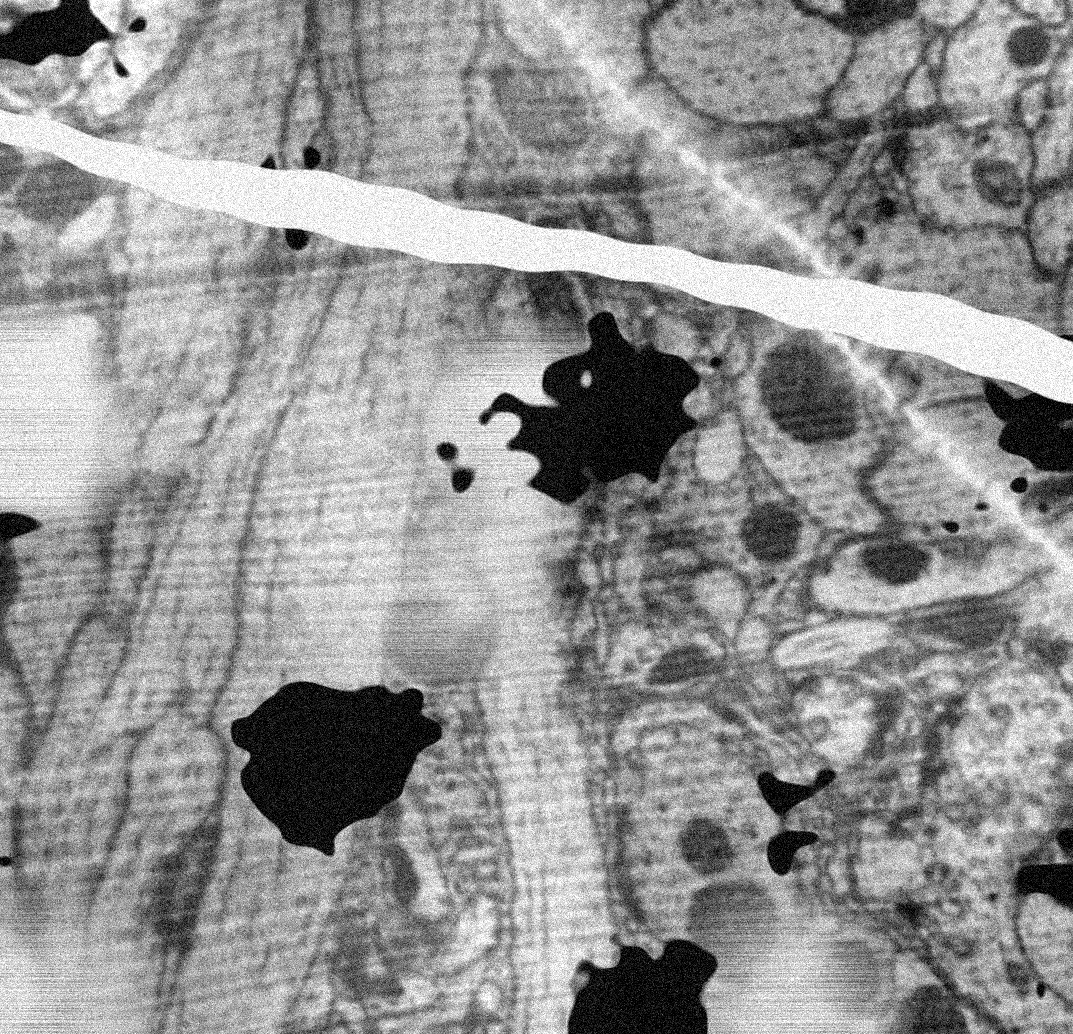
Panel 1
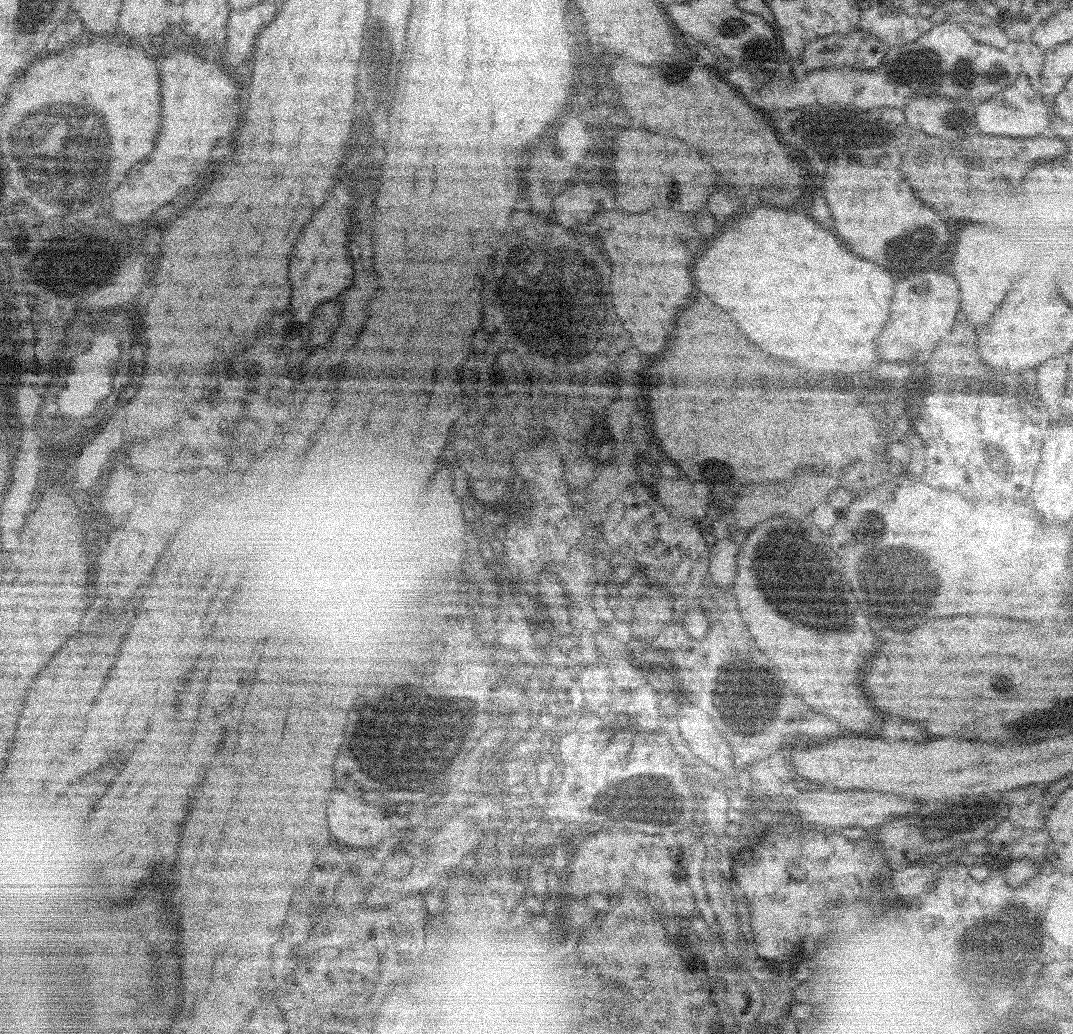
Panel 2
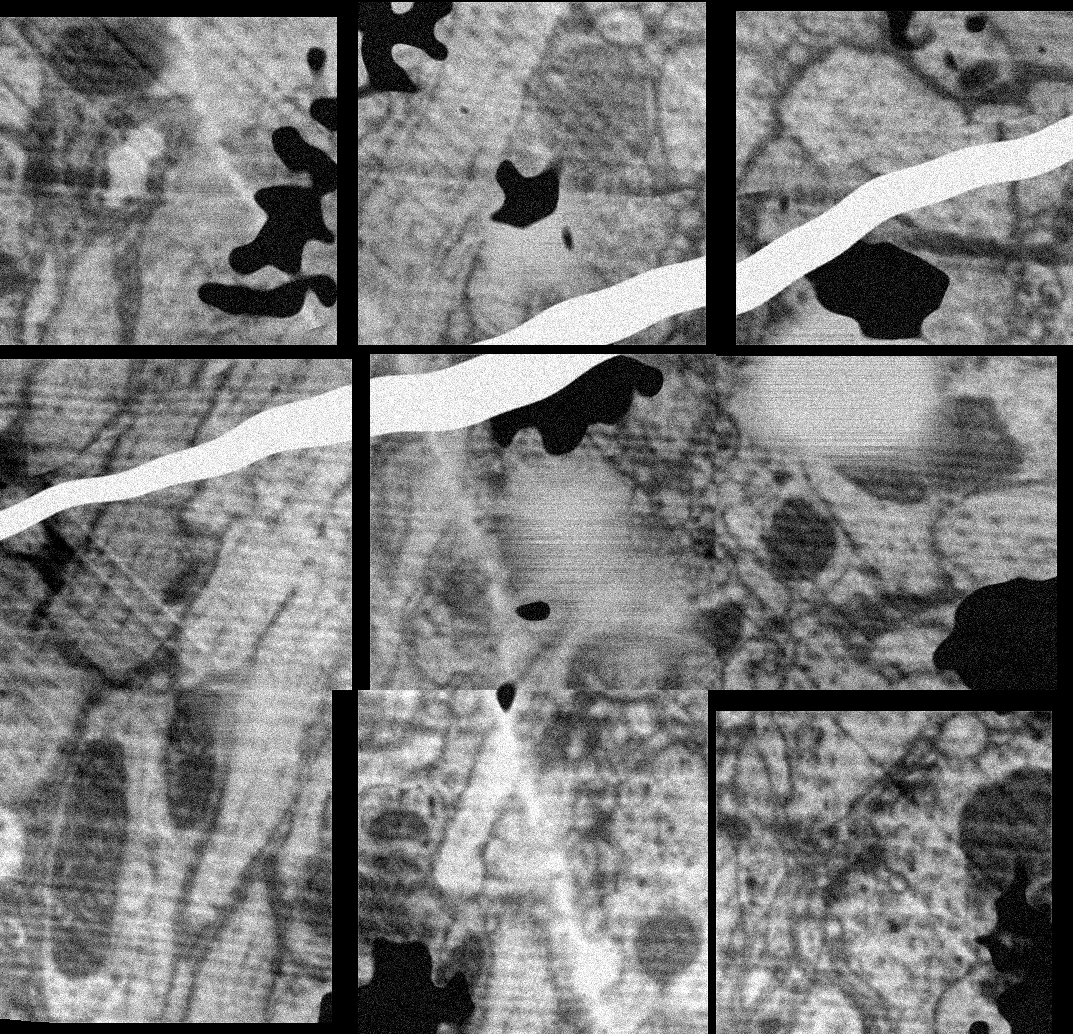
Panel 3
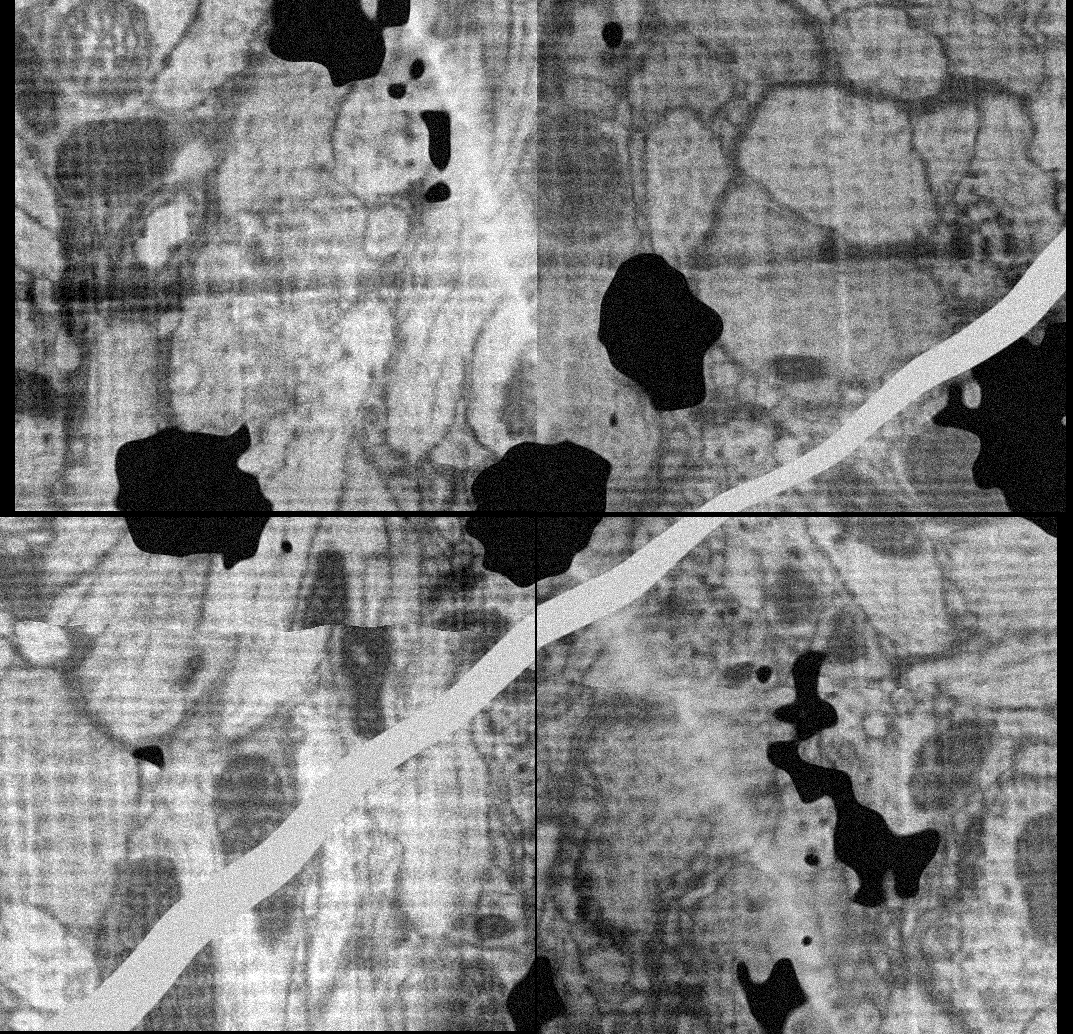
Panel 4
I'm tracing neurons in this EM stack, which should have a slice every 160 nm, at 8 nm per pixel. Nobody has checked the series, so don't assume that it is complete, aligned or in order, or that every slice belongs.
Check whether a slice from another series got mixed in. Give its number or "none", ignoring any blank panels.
none

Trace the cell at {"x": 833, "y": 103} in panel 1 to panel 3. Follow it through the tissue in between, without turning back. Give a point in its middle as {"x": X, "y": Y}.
{"x": 1035, "y": 121}

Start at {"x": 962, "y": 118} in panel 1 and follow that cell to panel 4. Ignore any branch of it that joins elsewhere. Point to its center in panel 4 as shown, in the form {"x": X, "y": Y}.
{"x": 1054, "y": 147}

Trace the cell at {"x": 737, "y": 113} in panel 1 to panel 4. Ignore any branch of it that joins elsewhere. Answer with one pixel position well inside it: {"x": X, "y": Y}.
{"x": 856, "y": 157}

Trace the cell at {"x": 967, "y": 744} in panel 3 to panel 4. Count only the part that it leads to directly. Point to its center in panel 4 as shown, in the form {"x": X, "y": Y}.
{"x": 1047, "y": 758}

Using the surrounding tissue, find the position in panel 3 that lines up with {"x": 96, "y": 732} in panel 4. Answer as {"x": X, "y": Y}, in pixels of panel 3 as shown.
{"x": 81, "y": 634}

